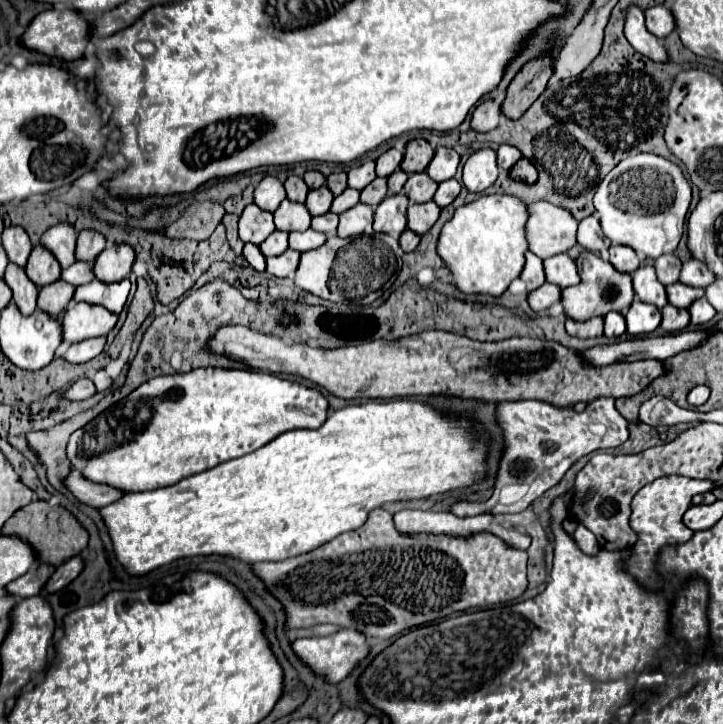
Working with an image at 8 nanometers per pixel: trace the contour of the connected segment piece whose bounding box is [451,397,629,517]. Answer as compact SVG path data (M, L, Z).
M601 397L601 399L595 399L591 401L581 413L575 413L571 407L565 407L565 409L559 409L559 407L553 407L549 403L543 403L543 401L507 401L507 403L497 403L495 407L495 421L497 421L497 427L501 429L503 433L503 457L499 461L499 469L497 469L497 475L507 475L511 479L519 479L525 475L525 481L527 481L527 475L529 477L529 489L525 491L525 495L511 503L511 505L503 505L499 501L499 493L501 493L501 479L495 483L495 489L493 489L493 497L485 503L471 503L471 501L457 501L451 505L451 513L457 515L457 517L467 517L467 515L477 515L479 511L493 511L495 515L501 515L501 513L521 513L525 511L537 497L541 497L547 489L551 489L553 485L557 485L563 475L569 471L569 467L581 459L583 455L589 455L593 451L599 451L599 449L613 449L613 447L619 447L627 441L629 437L629 423L619 415L619 411L615 409L615 399L611 397Z

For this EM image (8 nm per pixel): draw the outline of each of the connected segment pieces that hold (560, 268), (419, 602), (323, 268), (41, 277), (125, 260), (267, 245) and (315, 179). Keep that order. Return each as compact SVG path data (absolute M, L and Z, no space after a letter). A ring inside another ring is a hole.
M559 253L559 255L553 255L549 259L543 259L543 269L545 269L547 283L555 283L561 289L565 289L569 285L575 285L573 281L579 281L577 265L575 265L575 261L567 253Z
M379 507L369 511L367 521L359 529L341 533L313 551L285 561L255 563L253 573L283 605L287 629L307 629L319 623L333 623L337 627L355 629L369 639L395 639L405 631L445 619L453 613L461 613L471 607L507 603L521 597L527 589L527 555L487 531L473 533L469 537L427 533L405 535L395 529L392 515Z
M337 235L327 237L325 245L301 253L299 267L295 273L295 285L301 287L303 291L309 291L321 299L329 299L329 271L333 265L333 259L341 247L345 247L349 239L341 239Z
M37 245L29 255L25 273L37 287L45 287L59 279L61 267L57 267L57 259L53 259L53 255L49 255L49 251L45 251L45 247Z
M107 245L93 261L95 279L101 283L117 283L121 279L127 279L133 261L135 253L129 245ZM99 263L103 263L103 267L99 267Z
M273 231L261 245L261 253L265 257L275 257L275 255L281 255L285 249L287 249L287 235L289 233L283 233L283 231Z
M307 171L303 179L305 179L309 189L319 189L319 187L325 185L325 175L321 175L319 171Z

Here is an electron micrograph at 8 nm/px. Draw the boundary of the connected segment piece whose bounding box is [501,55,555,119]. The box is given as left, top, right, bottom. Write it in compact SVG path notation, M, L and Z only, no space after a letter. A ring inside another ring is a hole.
M543 55L531 59L521 67L521 71L507 87L507 97L501 107L505 117L519 119L529 109L529 105L545 91L547 81L553 75L553 61L555 59L551 55Z

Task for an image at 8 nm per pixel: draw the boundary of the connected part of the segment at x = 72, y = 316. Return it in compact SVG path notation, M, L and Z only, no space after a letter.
M71 303L63 317L63 341L79 343L91 337L107 335L117 323L117 315L89 303Z

